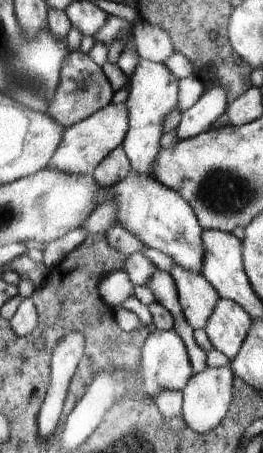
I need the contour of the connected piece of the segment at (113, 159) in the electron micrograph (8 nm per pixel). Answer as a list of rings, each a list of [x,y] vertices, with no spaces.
[[[120,146],[100,162],[100,166],[94,170],[93,176],[104,189],[116,186],[124,178],[128,178],[131,172],[130,158],[128,158],[128,154],[123,150],[123,147]]]

